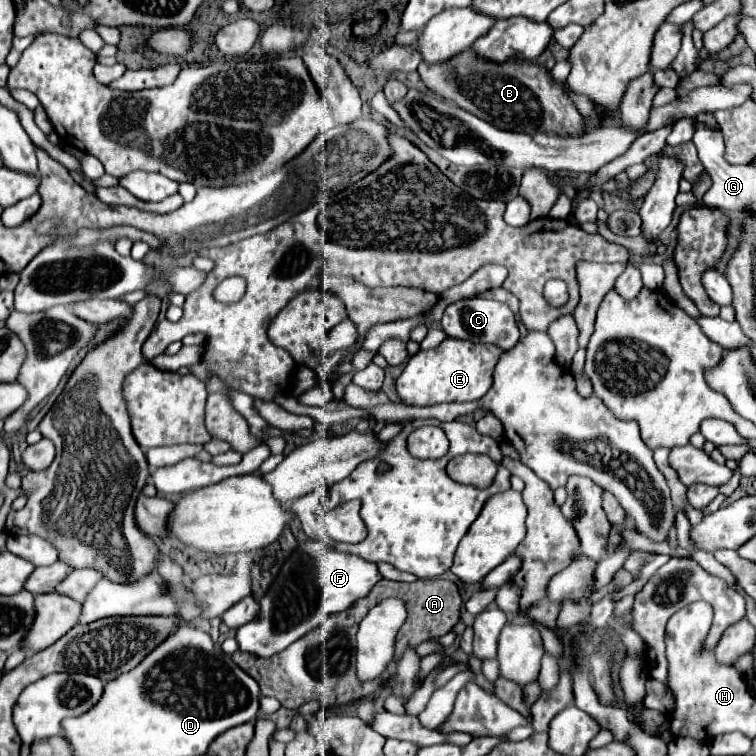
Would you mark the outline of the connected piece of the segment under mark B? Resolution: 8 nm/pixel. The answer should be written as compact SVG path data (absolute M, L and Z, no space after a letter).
M462 52L460 56L454 56L452 60L448 60L448 64L420 64L418 66L418 74L422 78L422 82L436 92L438 96L452 100L452 104L456 104L458 108L464 108L466 112L472 112L474 116L490 122L492 126L500 128L500 130L512 130L512 132L543 132L548 134L557 134L561 137L578 136L587 132L584 125L584 118L576 108L572 108L572 104L568 104L568 98L564 96L564 92L560 92L560 88L552 86L552 80L548 80L548 70L544 70L538 64L488 64L486 60L472 60L472 52Z

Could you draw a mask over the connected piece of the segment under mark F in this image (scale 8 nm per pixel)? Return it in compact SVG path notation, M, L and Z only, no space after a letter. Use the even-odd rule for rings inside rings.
M308 538L282 564L268 592L258 600L260 614L236 632L240 650L260 658L270 658L286 650L292 642L318 628L326 616L348 610L354 602L368 596L374 584L382 580L376 564L358 556L336 552L316 538Z

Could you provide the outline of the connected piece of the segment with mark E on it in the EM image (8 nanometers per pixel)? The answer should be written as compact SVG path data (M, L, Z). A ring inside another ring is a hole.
M446 338L438 348L420 350L404 366L396 380L396 392L402 404L434 406L442 402L474 402L492 386L492 370L502 350L488 344L468 344L466 340Z

